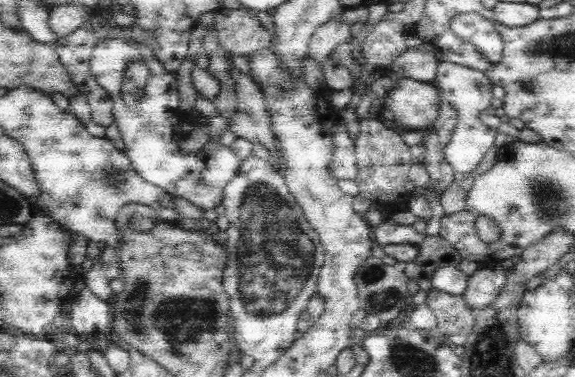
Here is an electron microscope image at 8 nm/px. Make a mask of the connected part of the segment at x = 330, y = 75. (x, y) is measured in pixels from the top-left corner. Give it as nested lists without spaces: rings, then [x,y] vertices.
[[[333,16],[309,40],[309,58],[317,60],[319,66],[323,68],[329,90],[341,92],[341,90],[353,88],[353,78],[351,78],[349,70],[343,64],[329,60],[337,46],[351,42],[351,36],[353,36],[351,26],[347,22],[343,22],[343,16]]]

